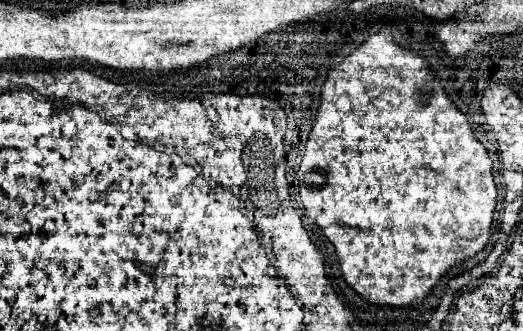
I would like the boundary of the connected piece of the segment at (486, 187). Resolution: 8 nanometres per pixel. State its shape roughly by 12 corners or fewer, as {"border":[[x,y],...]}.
{"border":[[389,28],[327,72],[305,210],[407,308],[489,242],[491,158]]}

